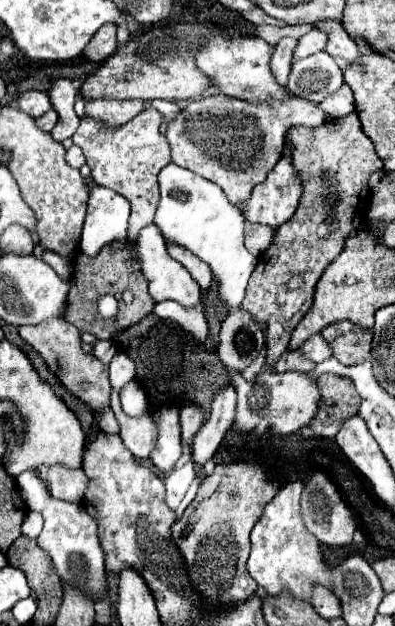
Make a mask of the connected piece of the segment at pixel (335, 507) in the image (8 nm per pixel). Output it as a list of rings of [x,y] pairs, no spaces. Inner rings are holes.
[[[316,471],[306,481],[306,487],[302,491],[302,517],[304,517],[306,529],[318,539],[318,543],[328,545],[328,547],[344,547],[352,543],[352,535],[356,529],[352,511],[346,507],[338,489],[322,471]]]

